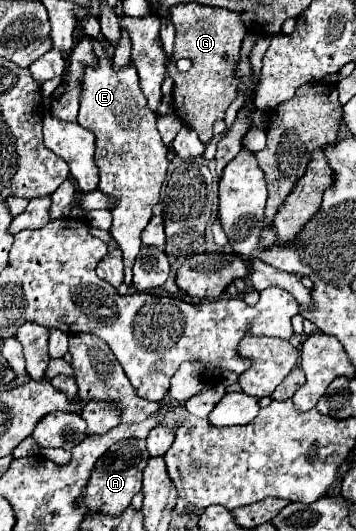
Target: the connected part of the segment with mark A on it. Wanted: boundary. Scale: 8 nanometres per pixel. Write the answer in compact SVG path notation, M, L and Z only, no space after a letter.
M119 440L115 442L95 464L83 494L77 498L77 506L85 508L85 514L121 514L131 498L141 490L141 472L149 460L149 452L145 448L145 440Z

